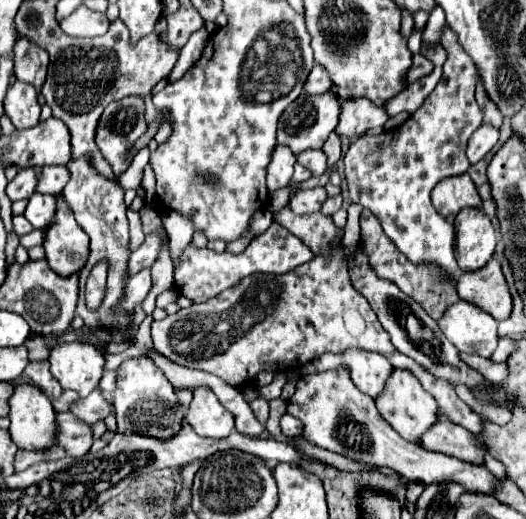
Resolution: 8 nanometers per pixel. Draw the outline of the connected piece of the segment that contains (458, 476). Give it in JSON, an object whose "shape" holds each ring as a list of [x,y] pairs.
{"shape":[[[346,369],[304,375],[296,383],[296,393],[288,401],[288,413],[302,421],[304,439],[322,449],[346,455],[354,461],[362,461],[378,467],[390,467],[408,481],[424,481],[424,483],[456,481],[462,483],[464,489],[472,493],[494,491],[494,479],[492,479],[494,475],[484,465],[474,465],[450,455],[426,451],[416,443],[408,443],[406,439],[400,439],[400,435],[392,431],[390,423],[378,413],[374,399],[360,393],[360,389],[352,383]]]}

